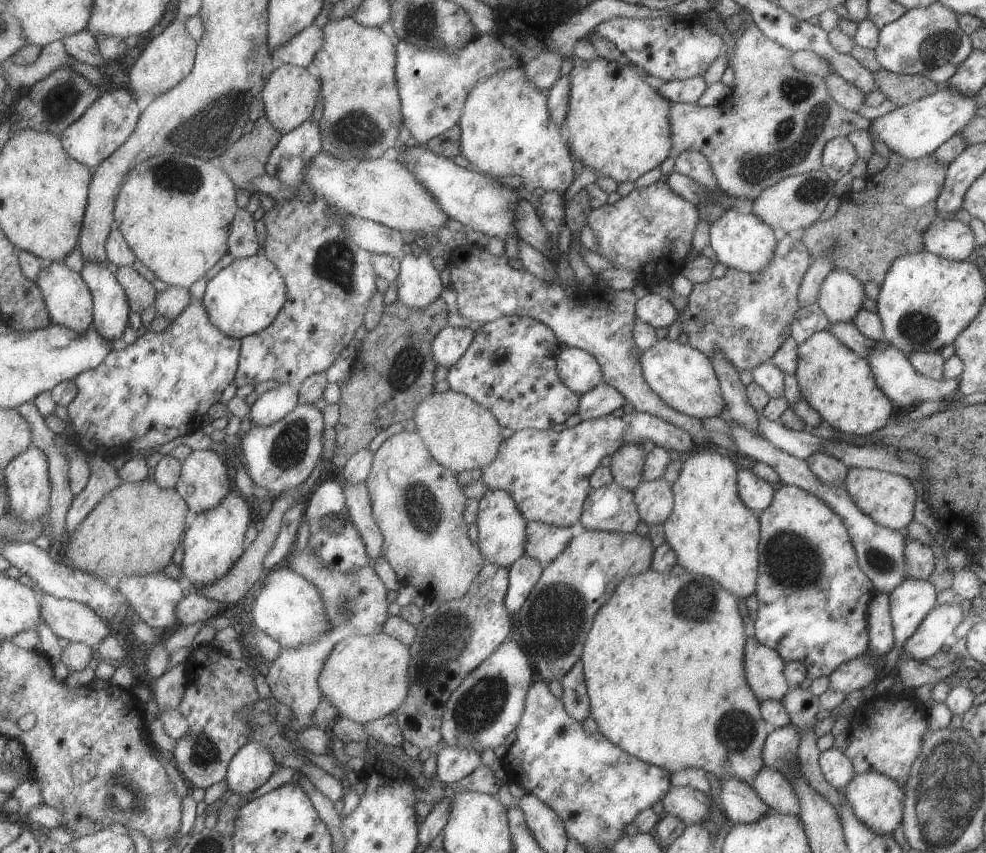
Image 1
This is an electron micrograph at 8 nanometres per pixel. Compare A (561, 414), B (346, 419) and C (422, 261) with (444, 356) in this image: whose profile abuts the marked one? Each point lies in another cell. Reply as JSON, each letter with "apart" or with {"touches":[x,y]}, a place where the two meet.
{"A":{"touches":[464,350]},"B":{"touches":[430,346]},"C":"apart"}

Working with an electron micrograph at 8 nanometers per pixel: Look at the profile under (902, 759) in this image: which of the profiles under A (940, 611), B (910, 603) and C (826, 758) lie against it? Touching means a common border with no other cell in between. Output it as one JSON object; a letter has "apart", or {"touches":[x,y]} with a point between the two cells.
{"A":"apart","B":"apart","C":{"touches":[848,761]}}

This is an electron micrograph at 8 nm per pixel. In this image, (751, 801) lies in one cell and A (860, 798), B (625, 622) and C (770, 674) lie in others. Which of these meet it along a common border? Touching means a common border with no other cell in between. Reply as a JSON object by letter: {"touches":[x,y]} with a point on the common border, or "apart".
{"A":"apart","B":{"touches":[734,777]},"C":"apart"}

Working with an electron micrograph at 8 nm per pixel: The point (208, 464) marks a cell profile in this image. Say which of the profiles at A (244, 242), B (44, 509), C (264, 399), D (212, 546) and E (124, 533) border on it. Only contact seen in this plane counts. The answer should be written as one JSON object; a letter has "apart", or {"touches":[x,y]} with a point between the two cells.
{"A":"apart","B":"apart","C":"apart","D":{"touches":[215,505]},"E":{"touches":[181,497]}}

